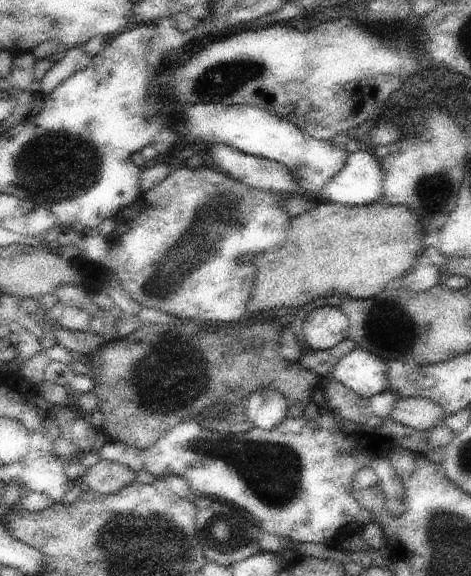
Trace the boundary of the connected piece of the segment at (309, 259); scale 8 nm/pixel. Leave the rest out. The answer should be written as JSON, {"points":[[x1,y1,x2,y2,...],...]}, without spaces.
{"points":[[328,200,317,201,315,207,309,211,299,214,296,218,290,220,287,228,287,237,281,247,270,249,269,251,257,252,257,254,244,254,240,256,240,260,250,262,254,265,256,276,251,290,250,298,247,302,248,312,260,312,261,310,274,310,274,308,298,308,308,302,315,301,317,298,331,298,334,295,349,296,355,299,367,299,382,292,388,283,400,280,402,276,415,266,418,258,422,256,423,250,426,248,423,244,423,228,419,216,414,214,404,205,391,205,386,200,378,201,369,205,348,206,333,203]]}

